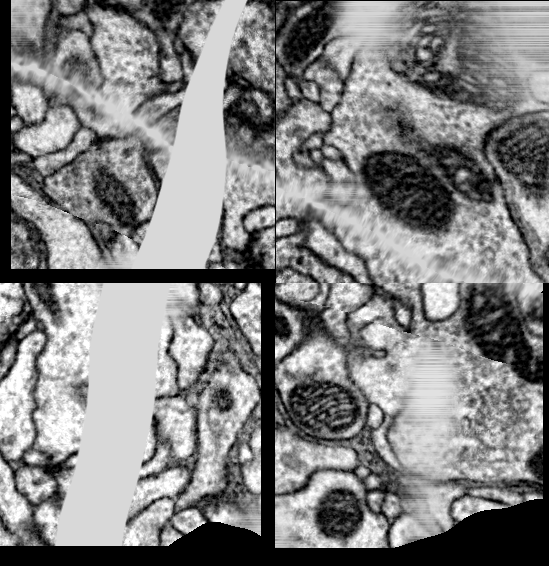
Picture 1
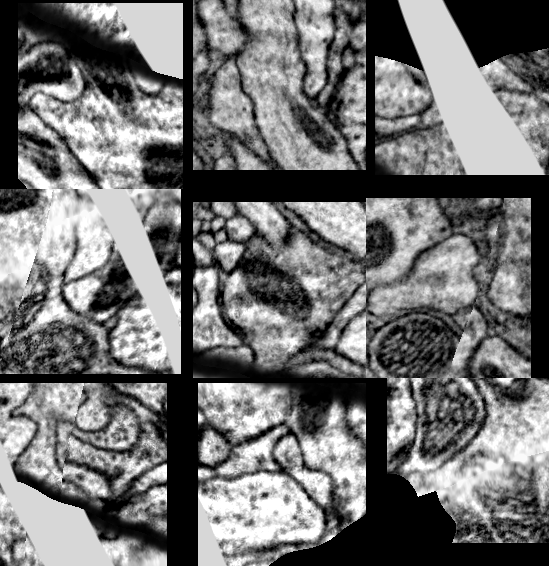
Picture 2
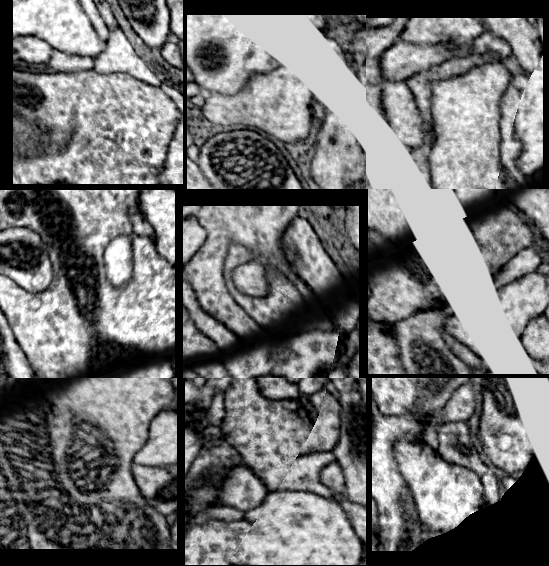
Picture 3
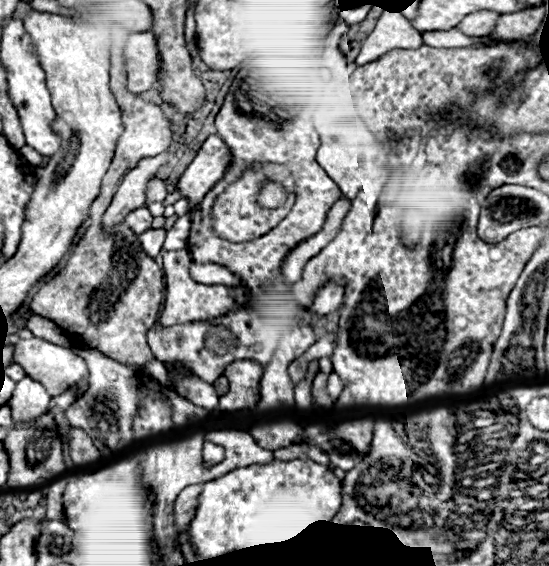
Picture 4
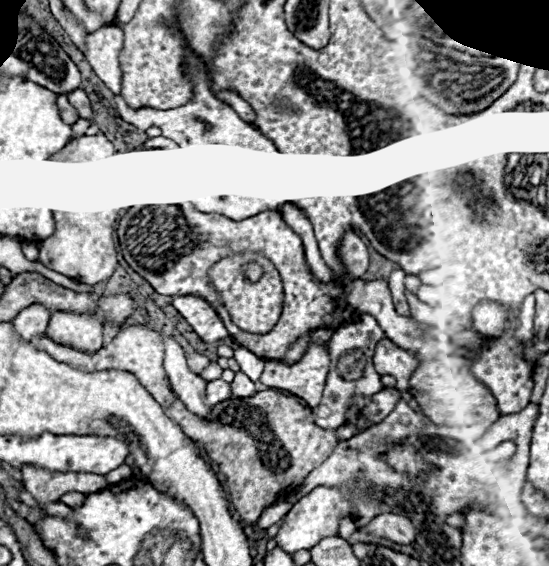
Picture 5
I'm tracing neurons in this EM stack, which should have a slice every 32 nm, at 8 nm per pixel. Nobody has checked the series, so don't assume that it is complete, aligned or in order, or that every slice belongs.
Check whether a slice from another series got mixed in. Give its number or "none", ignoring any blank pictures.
none

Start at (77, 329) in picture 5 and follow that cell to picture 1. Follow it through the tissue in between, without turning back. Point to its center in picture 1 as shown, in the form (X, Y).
(176, 421)

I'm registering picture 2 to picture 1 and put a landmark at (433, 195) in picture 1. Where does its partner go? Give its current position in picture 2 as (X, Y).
(170, 183)

